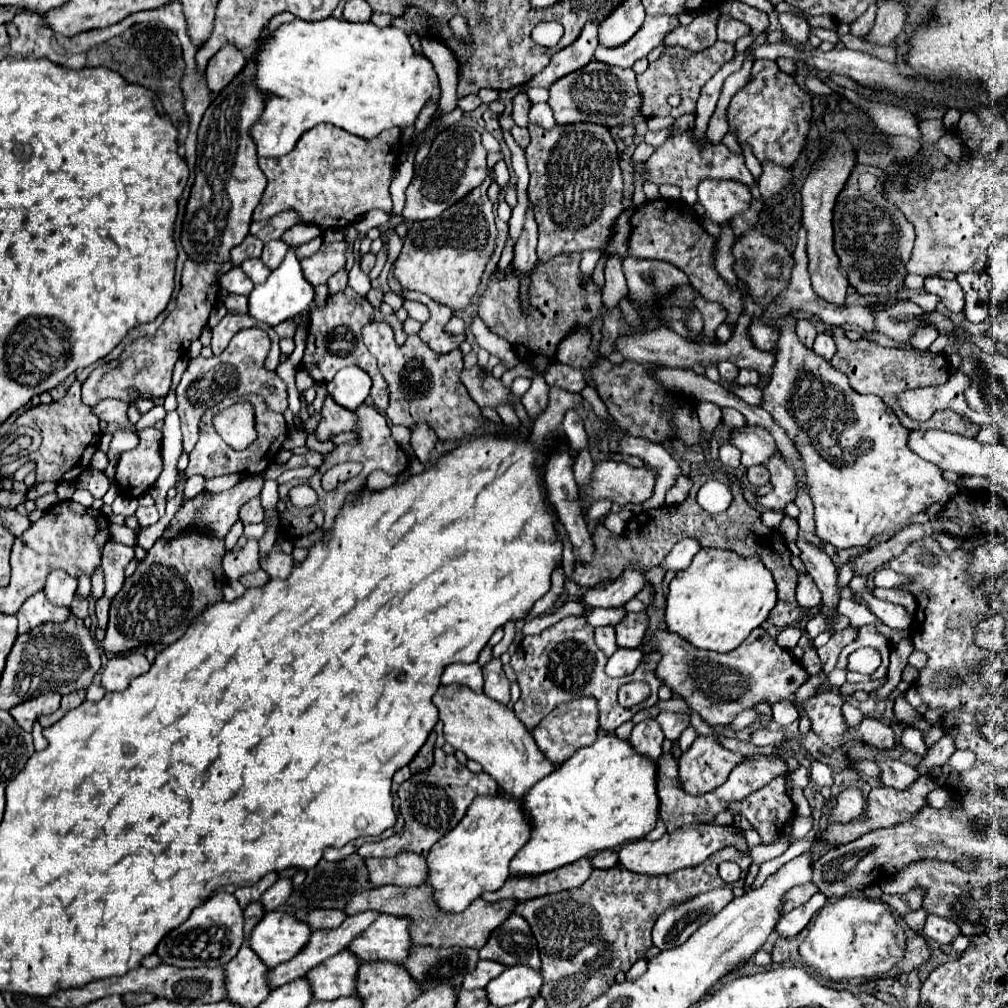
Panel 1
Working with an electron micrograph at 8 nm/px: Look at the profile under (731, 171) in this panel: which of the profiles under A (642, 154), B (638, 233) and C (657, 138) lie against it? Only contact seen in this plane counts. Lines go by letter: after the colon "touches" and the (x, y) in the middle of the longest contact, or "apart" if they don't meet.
A: touches (650, 155)
B: touches (686, 202)
C: touches (662, 143)

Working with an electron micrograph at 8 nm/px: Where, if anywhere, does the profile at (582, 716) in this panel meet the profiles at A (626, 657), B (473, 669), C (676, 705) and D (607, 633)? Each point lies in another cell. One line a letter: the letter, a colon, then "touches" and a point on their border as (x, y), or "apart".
A: apart
B: apart
C: apart
D: apart

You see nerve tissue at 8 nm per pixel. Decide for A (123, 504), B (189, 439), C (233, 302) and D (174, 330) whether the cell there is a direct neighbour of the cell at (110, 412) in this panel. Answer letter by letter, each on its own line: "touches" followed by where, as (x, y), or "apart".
A: apart
B: apart
C: apart
D: touches (112, 398)

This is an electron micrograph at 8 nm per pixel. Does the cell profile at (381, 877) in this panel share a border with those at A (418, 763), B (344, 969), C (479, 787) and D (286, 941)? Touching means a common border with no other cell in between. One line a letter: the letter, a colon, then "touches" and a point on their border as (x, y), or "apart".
A: apart
B: apart
C: touches (395, 854)
D: apart

